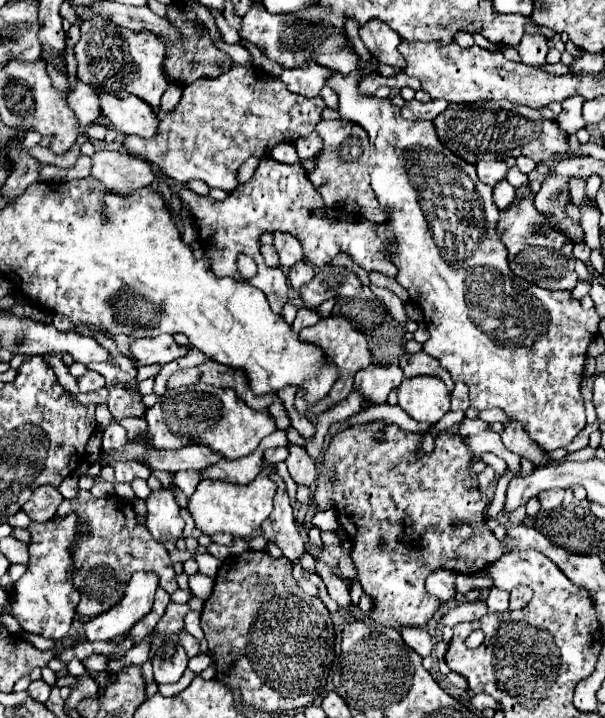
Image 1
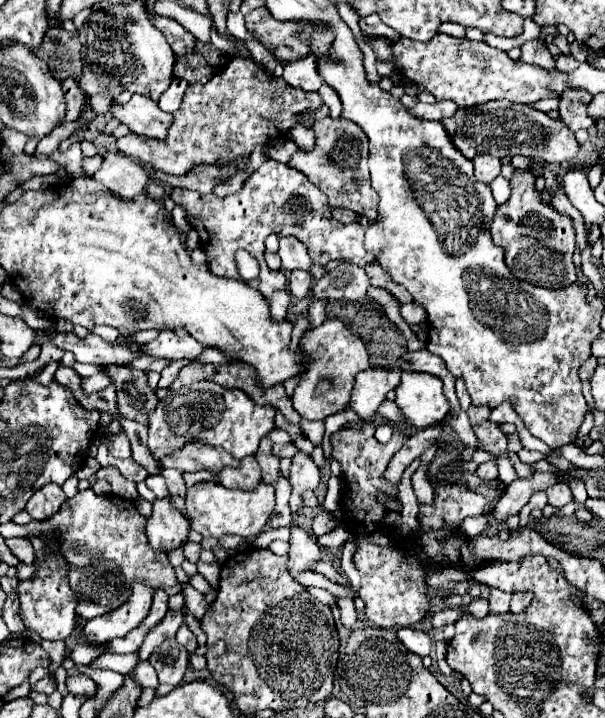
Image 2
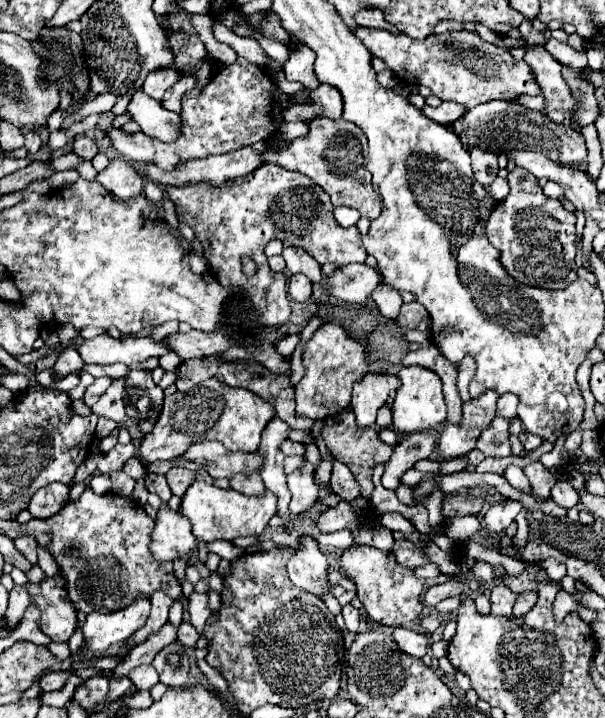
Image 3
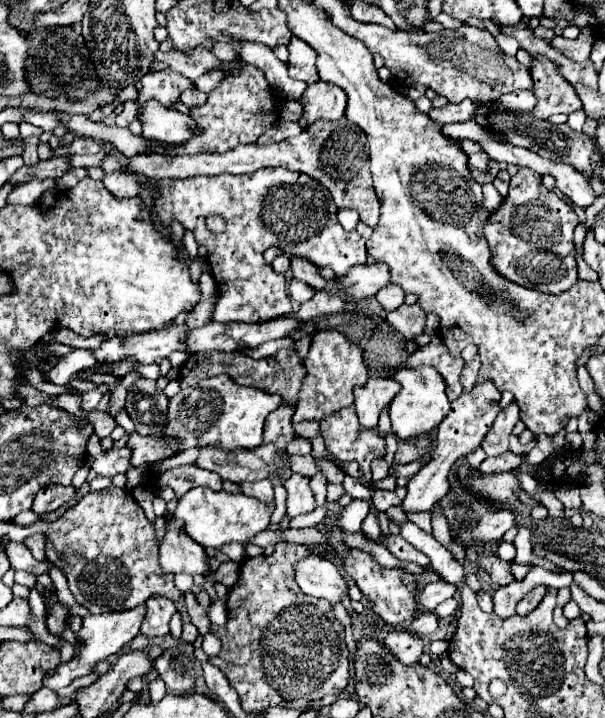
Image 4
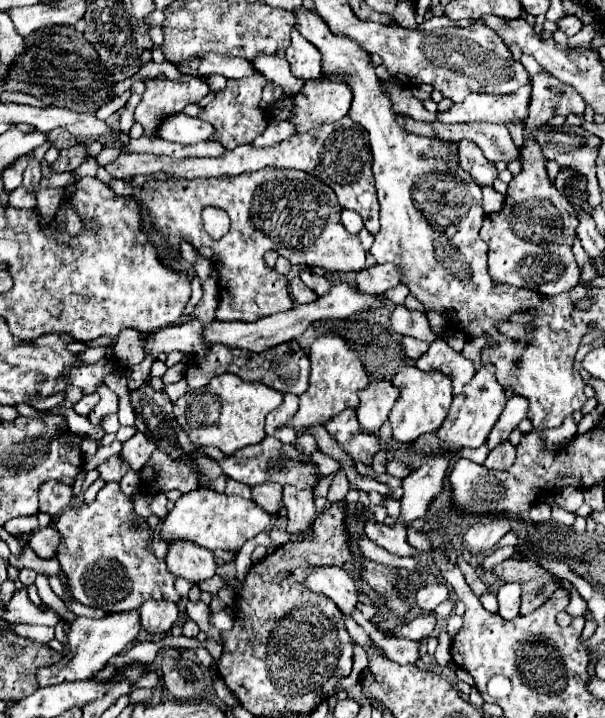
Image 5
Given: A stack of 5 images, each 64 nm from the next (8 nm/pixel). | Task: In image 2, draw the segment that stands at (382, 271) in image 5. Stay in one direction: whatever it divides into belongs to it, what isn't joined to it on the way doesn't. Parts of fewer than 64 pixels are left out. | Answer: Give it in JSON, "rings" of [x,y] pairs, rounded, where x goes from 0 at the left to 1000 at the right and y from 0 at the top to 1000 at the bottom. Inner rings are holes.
{"rings":[[[559,368],[552,376],[539,379],[516,401],[522,415],[542,415],[542,418],[575,418],[575,421],[595,421],[602,418],[608,401],[612,401],[612,384],[602,373],[588,368]]]}

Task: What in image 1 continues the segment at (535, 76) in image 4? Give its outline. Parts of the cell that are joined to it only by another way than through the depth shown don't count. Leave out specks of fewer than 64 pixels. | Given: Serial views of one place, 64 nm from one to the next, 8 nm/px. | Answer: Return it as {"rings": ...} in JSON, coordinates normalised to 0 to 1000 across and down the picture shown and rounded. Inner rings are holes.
{"rings":[[[896,47],[886,50],[863,50],[863,58],[856,61],[860,84],[879,92],[902,92],[902,75],[906,75],[906,61]]]}

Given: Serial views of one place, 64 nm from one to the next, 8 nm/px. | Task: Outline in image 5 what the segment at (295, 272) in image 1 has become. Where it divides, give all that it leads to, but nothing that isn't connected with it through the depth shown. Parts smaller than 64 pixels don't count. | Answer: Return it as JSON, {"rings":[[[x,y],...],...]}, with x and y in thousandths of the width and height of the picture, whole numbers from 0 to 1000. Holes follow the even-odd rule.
{"rings":[[[493,384],[479,393],[479,404],[483,404],[483,412],[486,412],[489,423],[509,423],[509,421],[522,418],[522,409]]]}

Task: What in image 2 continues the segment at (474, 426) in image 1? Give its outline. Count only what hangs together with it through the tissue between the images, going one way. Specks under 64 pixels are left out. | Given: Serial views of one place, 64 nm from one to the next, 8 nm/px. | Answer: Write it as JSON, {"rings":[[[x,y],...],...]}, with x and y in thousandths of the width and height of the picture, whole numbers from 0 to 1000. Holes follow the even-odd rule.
{"rings":[[[800,588],[797,593],[783,596],[790,610],[790,624],[800,630],[810,630],[817,635],[840,638],[840,610],[826,599],[823,588]]]}

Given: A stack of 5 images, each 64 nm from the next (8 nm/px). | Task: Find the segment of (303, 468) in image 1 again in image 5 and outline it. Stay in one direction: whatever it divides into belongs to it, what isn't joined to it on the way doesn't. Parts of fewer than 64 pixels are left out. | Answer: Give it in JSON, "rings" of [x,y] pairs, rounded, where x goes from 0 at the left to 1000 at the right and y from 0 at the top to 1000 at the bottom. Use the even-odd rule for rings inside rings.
{"rings":[[[469,677],[469,708],[473,708],[476,744],[496,747],[516,738],[522,719],[516,682],[493,682],[486,677]]]}

